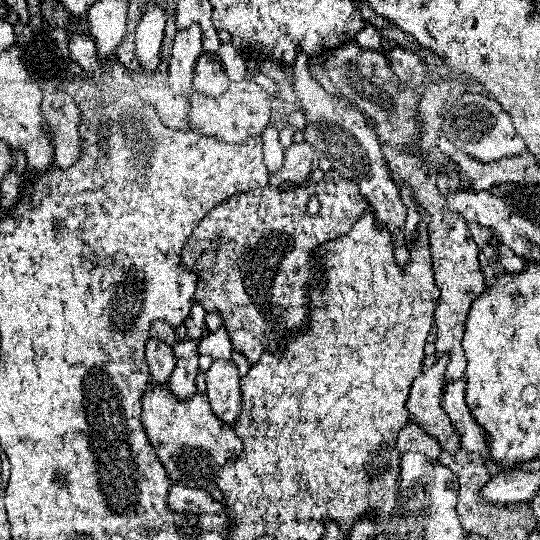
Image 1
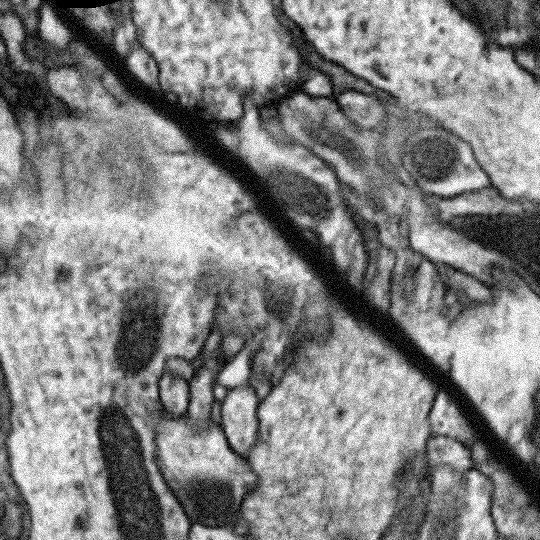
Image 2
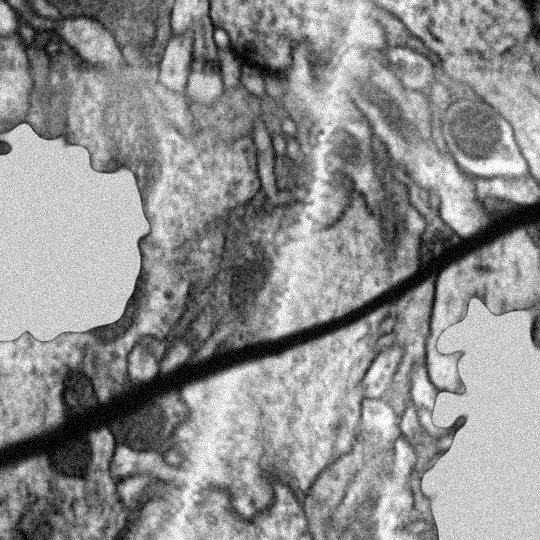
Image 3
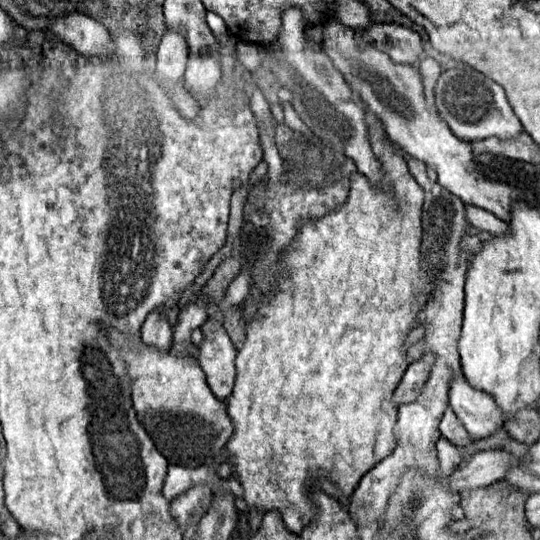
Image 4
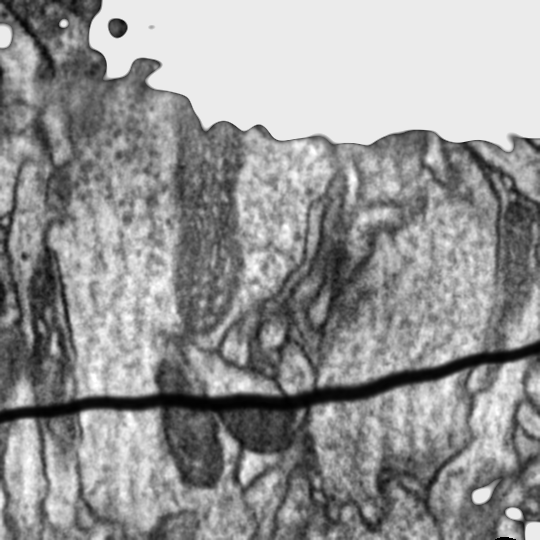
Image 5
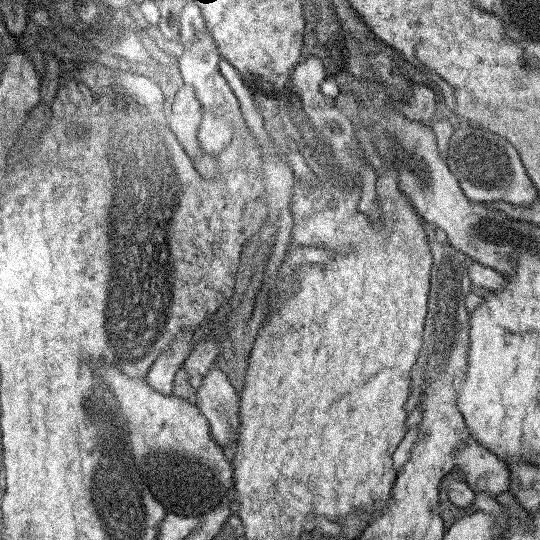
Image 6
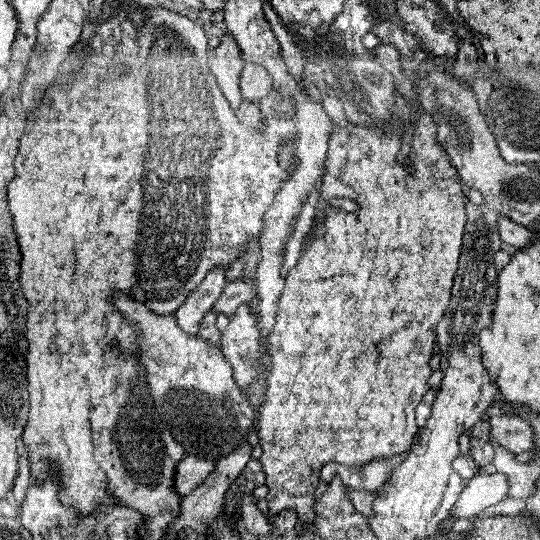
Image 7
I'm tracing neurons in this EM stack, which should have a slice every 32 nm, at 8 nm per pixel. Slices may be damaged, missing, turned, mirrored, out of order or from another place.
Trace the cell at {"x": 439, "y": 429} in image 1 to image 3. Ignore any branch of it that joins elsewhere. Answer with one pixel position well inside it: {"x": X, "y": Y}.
{"x": 376, "y": 383}

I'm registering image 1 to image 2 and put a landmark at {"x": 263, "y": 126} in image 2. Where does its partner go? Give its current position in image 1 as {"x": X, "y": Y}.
{"x": 313, "y": 72}

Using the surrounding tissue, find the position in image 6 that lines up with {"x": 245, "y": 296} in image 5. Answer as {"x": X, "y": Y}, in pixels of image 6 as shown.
{"x": 173, "y": 330}

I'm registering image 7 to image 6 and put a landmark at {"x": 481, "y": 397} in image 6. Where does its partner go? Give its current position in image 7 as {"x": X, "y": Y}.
{"x": 507, "y": 355}

